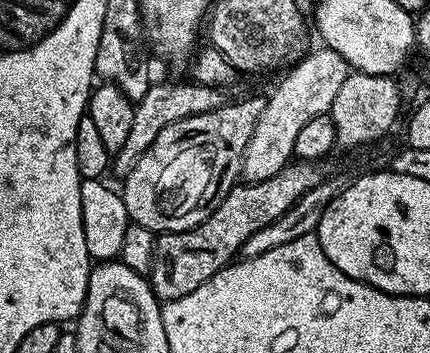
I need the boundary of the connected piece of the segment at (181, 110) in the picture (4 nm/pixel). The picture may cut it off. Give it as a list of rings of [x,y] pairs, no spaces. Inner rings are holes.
[[[154,82],[150,86],[150,90],[146,90],[144,97],[135,101],[134,123],[130,134],[126,138],[126,143],[122,145],[122,150],[118,150],[114,154],[114,159],[110,164],[111,171],[113,173],[116,171],[117,177],[123,178],[130,174],[134,162],[138,162],[138,158],[142,158],[142,154],[146,154],[146,150],[154,142],[154,138],[158,138],[158,134],[163,128],[182,118],[190,118],[194,114],[206,114],[225,103],[226,96],[223,96],[220,88],[211,88],[195,82],[187,83],[160,84],[160,82]]]

